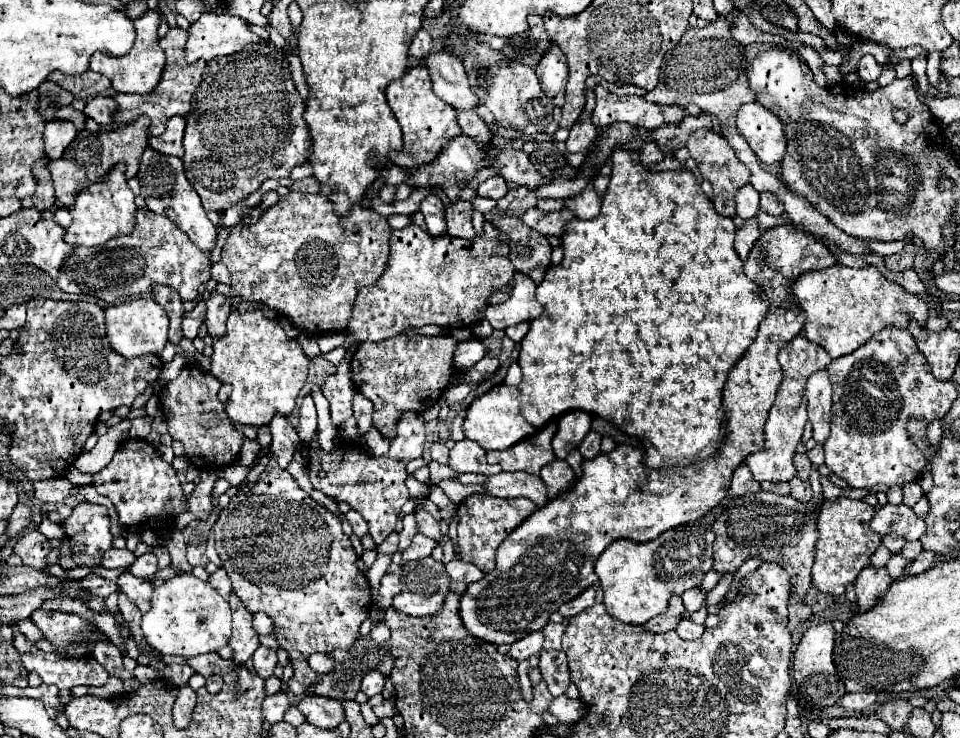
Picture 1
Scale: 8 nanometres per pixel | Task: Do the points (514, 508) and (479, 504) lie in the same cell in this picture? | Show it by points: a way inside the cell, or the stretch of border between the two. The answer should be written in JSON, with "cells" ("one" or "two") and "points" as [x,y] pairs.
{"cells":"one","points":[[478,505]]}

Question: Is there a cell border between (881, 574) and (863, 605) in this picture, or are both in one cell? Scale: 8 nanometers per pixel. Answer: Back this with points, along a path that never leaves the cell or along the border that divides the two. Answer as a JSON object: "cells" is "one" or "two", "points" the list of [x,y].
{"cells":"one","points":[[868,590]]}

